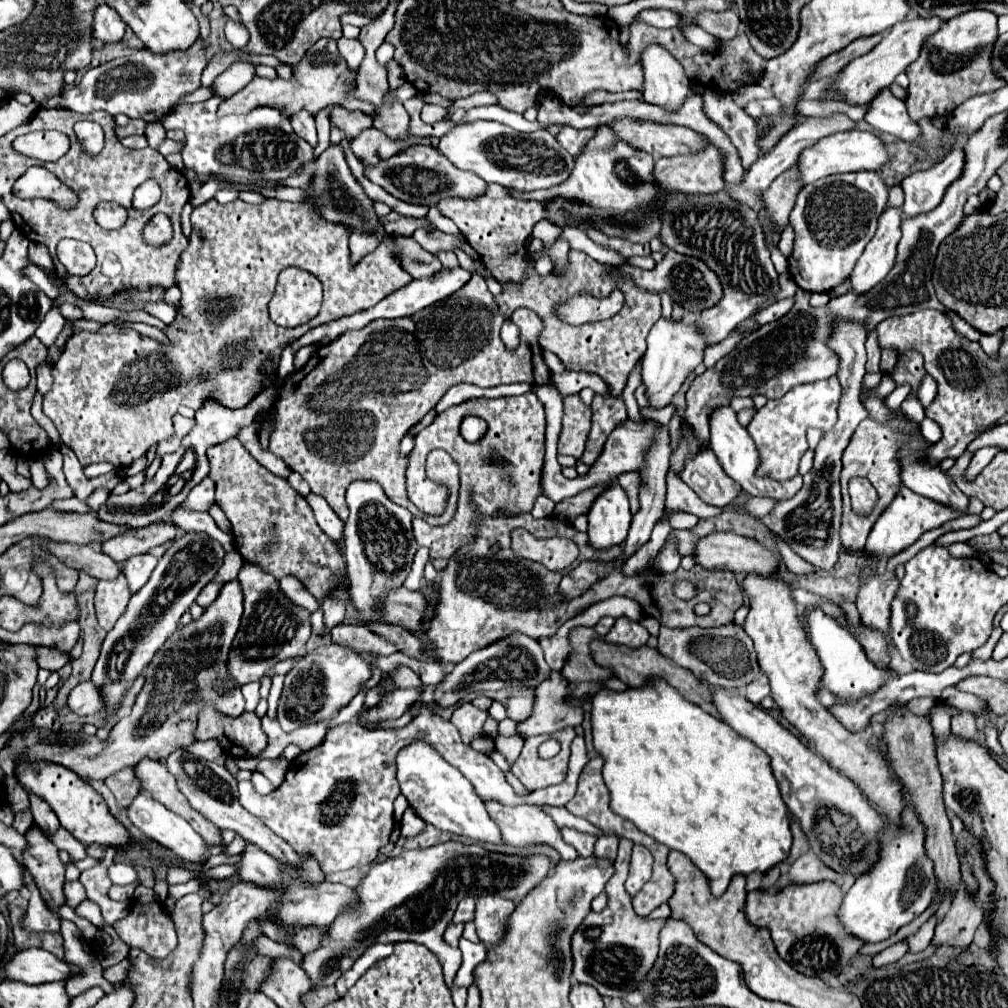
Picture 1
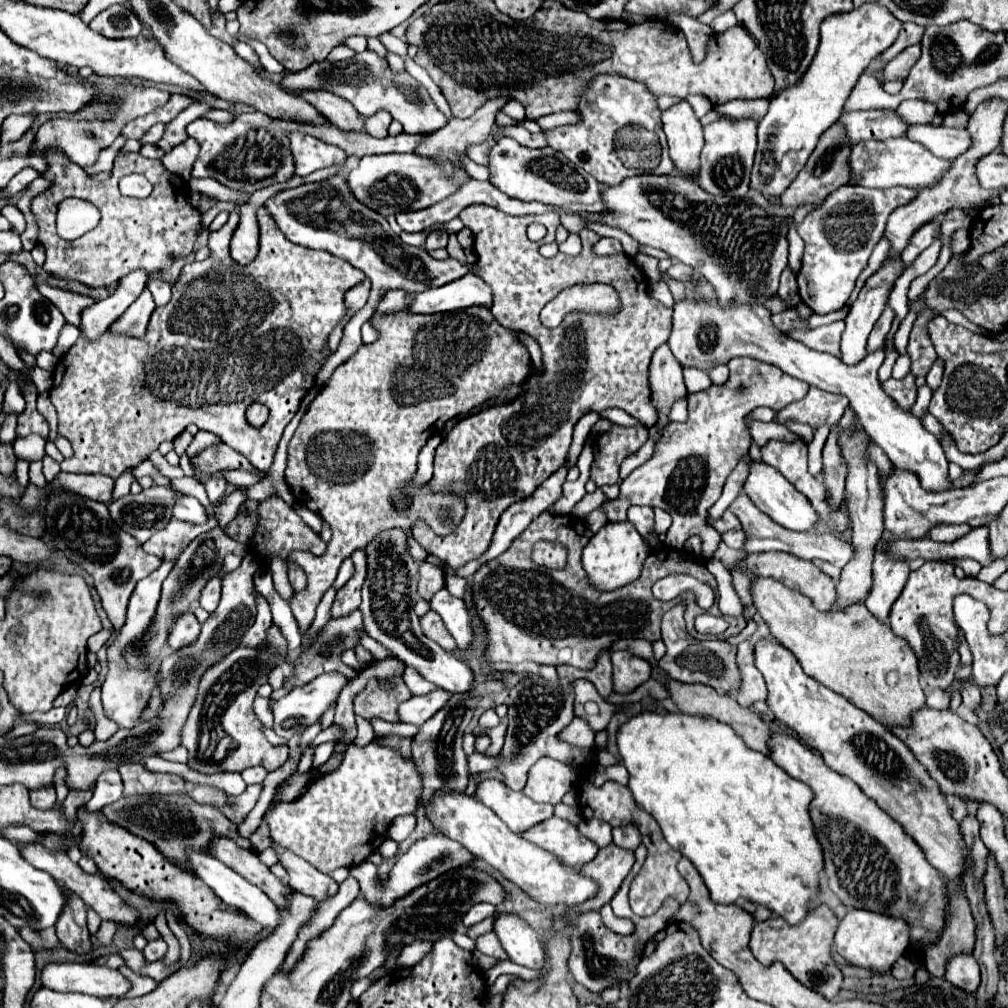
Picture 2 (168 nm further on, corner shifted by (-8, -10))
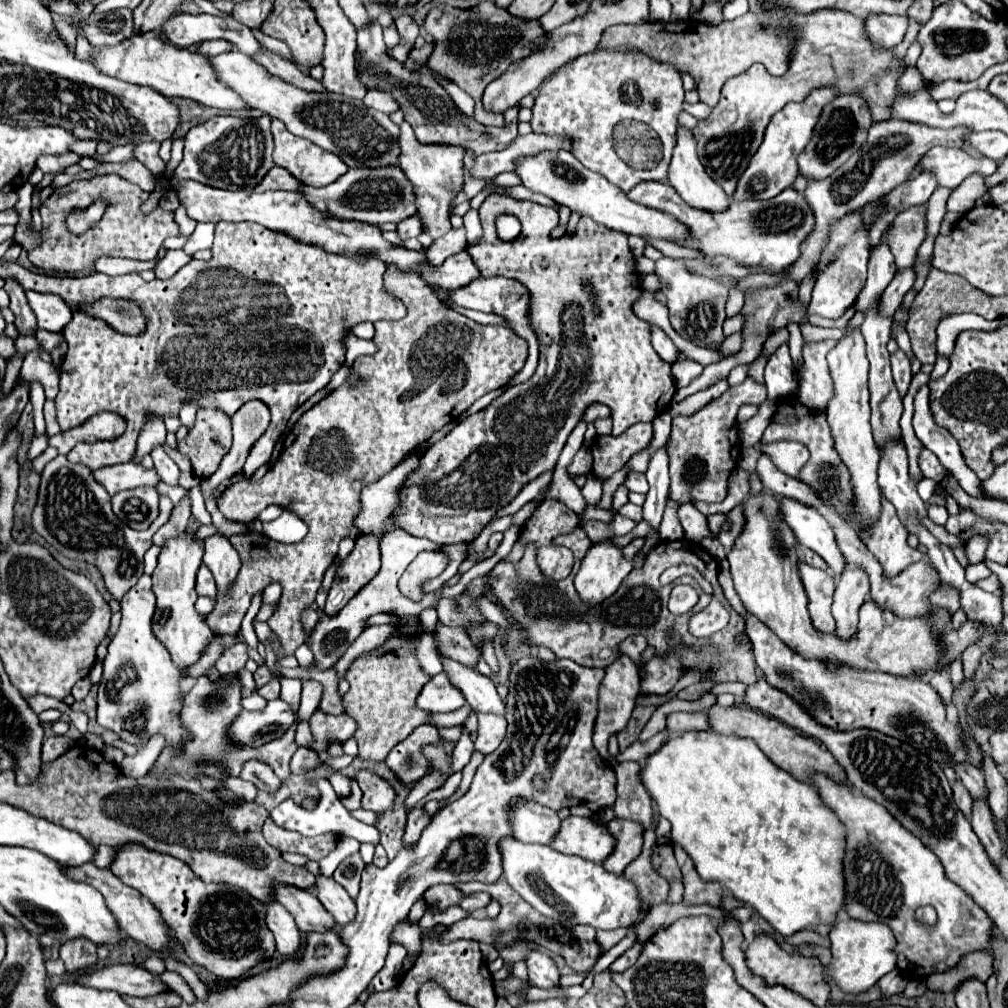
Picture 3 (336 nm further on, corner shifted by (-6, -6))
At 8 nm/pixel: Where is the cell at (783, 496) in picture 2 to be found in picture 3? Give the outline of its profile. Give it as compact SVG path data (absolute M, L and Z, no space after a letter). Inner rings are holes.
M777 498L777 500L781 520L791 528L797 542L817 552L829 564L833 574L839 576L841 570L845 568L845 560L837 550L833 530L829 528L825 518L821 518L821 514L817 514L813 506L807 506L799 500L793 498Z

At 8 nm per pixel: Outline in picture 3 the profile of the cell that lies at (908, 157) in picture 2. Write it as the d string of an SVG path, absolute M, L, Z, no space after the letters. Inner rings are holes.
M933 146L927 154L923 154L917 162L921 174L933 174L939 186L957 188L969 174L981 172L985 176L997 170L997 162L989 158L971 158L961 148L947 148L947 146Z

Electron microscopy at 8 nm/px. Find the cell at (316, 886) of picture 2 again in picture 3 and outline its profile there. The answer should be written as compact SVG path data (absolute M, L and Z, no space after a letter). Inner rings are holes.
M317 876L313 884L313 892L319 898L319 902L325 906L325 910L333 914L339 926L345 926L347 922L353 920L355 902L347 894L347 890L341 884L337 884L333 878Z

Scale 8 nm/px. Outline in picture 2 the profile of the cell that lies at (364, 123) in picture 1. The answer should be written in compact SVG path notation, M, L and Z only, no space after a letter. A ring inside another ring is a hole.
M307 90L307 94L301 94L307 102L311 102L321 114L327 114L327 118L339 126L341 130L361 130L363 128L363 116L355 112L355 108L339 98L337 94L331 94L327 90Z

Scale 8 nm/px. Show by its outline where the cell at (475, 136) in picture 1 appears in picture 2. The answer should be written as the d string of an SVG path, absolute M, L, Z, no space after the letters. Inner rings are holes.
M501 138L491 148L489 172L491 172L491 184L511 198L523 202L543 202L551 206L561 206L575 216L607 214L607 208L601 198L601 184L581 166L575 166L569 158L565 158L561 152L549 146L533 150L521 146L511 138Z

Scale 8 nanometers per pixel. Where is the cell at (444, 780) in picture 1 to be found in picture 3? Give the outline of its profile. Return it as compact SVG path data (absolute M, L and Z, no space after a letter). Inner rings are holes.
M511 836L499 840L499 852L503 860L503 876L509 886L543 916L611 930L631 926L641 914L635 884L625 876L607 872L601 864L561 854L545 844L525 844Z

